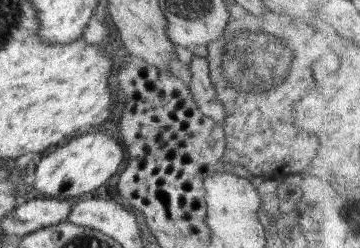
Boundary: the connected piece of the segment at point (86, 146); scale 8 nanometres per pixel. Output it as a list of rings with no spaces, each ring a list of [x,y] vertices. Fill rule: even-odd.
[[[103,132],[81,135],[61,147],[50,149],[49,155],[36,164],[35,180],[31,186],[45,198],[77,199],[77,196],[105,184],[119,170],[125,156],[124,149],[119,139]]]

